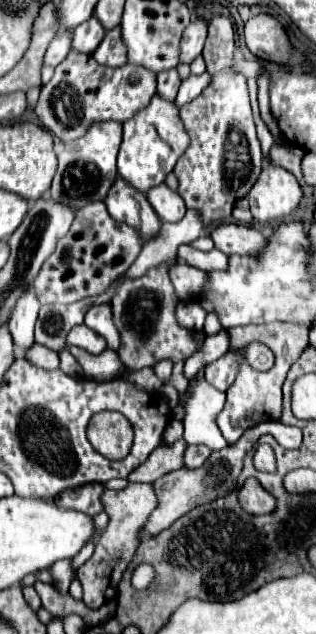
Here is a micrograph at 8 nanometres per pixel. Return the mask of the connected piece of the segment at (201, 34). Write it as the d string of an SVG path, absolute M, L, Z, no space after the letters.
M193 19L191 25L185 29L183 39L181 39L181 55L179 61L191 65L191 61L201 55L203 43L207 37L207 23L203 19Z

